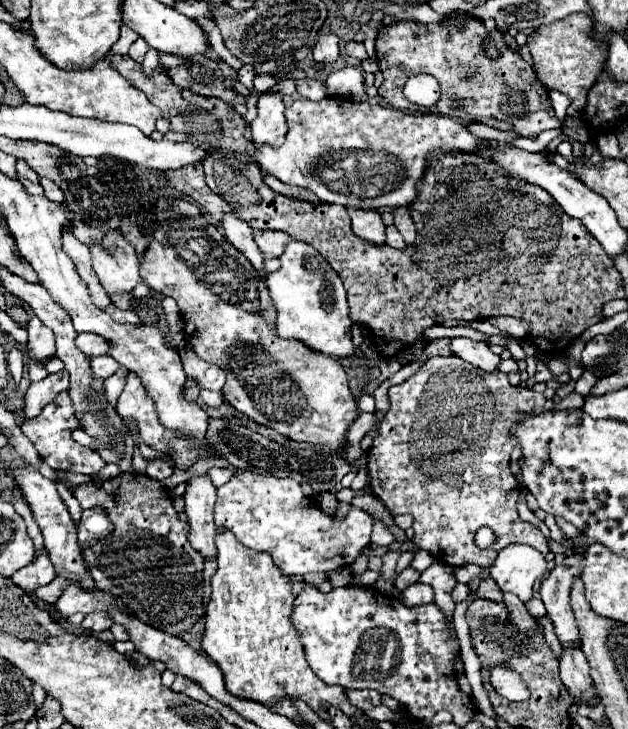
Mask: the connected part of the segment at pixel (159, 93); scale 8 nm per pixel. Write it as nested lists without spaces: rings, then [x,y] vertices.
[[[110,54],[110,64],[114,70],[118,70],[134,88],[140,88],[150,102],[154,102],[156,108],[162,110],[162,116],[170,120],[170,132],[186,132],[190,142],[202,148],[254,148],[250,140],[246,140],[246,120],[234,110],[232,104],[220,100],[220,98],[204,98],[200,94],[194,94],[186,88],[178,88],[172,84],[170,76],[166,76],[164,68],[154,68],[152,76],[146,76],[142,70],[142,64],[134,62],[130,56],[122,54]]]

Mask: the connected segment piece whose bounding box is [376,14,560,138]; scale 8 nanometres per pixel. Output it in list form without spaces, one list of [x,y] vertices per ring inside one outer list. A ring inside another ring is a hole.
[[[450,14],[442,24],[420,24],[420,22],[394,22],[384,26],[376,38],[376,56],[380,64],[380,72],[384,76],[378,94],[390,104],[398,108],[406,108],[406,100],[402,98],[402,86],[408,76],[428,72],[440,84],[440,100],[434,110],[442,116],[452,118],[470,118],[470,102],[476,104],[474,122],[482,122],[486,126],[494,126],[498,130],[514,130],[524,138],[536,138],[542,130],[558,128],[560,120],[554,116],[554,108],[548,100],[548,90],[540,84],[532,68],[514,54],[508,46],[504,46],[502,34],[488,32],[482,20],[466,16],[466,14]],[[484,38],[492,40],[500,50],[498,58],[488,58],[482,52]],[[460,66],[476,66],[478,72],[470,80],[458,78]],[[514,88],[516,88],[516,104],[514,104]],[[462,98],[468,100],[464,108],[454,108],[452,100]]]

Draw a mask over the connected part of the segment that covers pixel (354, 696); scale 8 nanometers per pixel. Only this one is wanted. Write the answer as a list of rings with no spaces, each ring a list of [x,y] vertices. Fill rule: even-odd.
[[[346,690],[346,696],[350,704],[362,712],[370,712],[374,706],[382,704],[382,696],[376,690]]]

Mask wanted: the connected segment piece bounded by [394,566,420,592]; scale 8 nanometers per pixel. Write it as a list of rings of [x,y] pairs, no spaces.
[[[404,568],[400,574],[398,574],[398,578],[396,578],[396,588],[402,592],[404,588],[408,588],[408,586],[412,586],[416,580],[418,580],[418,576],[420,576],[420,572],[416,572],[414,568]]]

